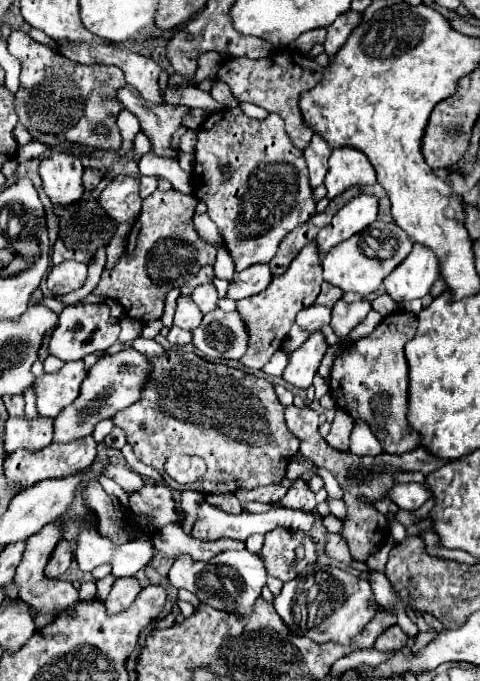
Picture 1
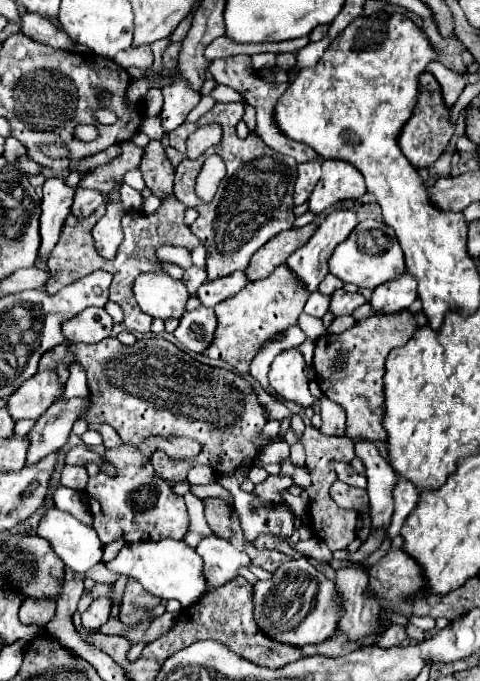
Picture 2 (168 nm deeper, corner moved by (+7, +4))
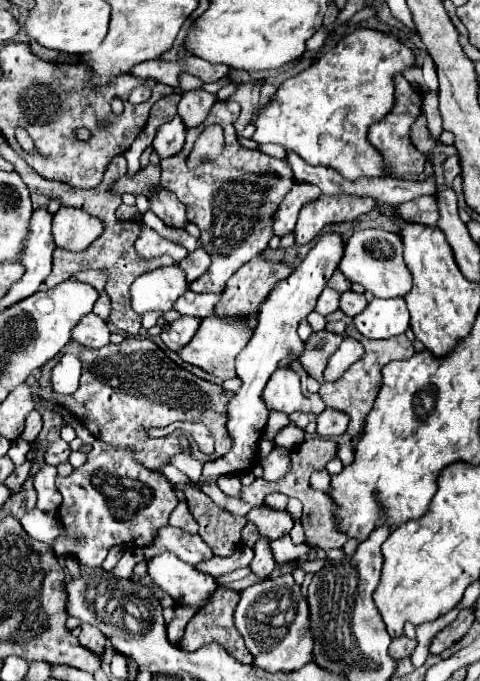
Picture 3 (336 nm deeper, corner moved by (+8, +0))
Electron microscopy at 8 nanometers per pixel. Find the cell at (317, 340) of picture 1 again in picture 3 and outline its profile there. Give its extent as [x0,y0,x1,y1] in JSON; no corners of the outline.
[264,366,310,414]

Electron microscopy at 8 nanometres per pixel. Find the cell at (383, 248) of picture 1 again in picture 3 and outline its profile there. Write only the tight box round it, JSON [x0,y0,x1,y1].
[338,228,412,298]

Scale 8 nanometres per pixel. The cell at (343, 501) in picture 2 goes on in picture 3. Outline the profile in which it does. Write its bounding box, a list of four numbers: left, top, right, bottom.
[310,470,330,492]

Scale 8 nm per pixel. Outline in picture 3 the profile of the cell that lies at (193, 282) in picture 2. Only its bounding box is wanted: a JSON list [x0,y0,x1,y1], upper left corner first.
[178,246,210,284]

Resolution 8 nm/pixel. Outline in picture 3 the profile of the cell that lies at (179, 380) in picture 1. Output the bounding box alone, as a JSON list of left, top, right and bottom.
[40,338,234,472]

